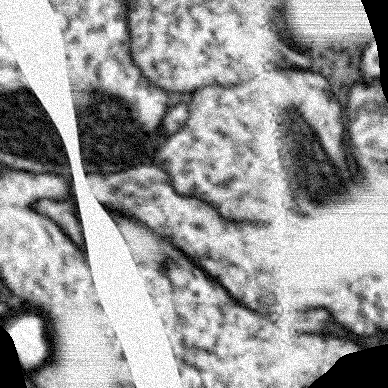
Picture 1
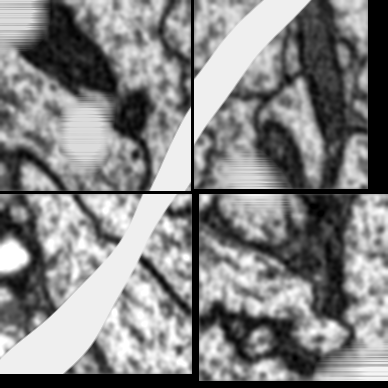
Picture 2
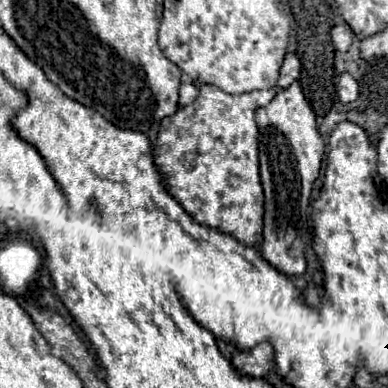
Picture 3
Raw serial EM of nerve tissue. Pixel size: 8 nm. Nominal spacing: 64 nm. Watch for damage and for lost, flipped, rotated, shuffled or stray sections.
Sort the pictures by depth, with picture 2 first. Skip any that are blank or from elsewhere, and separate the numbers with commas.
2, 3, 1

